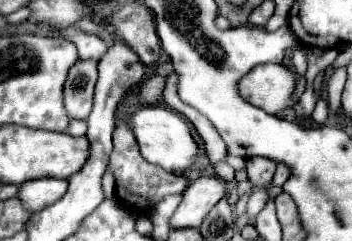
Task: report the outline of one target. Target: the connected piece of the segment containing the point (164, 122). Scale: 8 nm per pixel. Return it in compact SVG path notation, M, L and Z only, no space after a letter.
M141 106L133 116L129 116L129 124L139 142L141 156L147 162L157 164L163 170L173 172L173 174L185 174L197 162L199 146L197 146L195 138L191 136L189 124L175 110L167 110L163 106Z

